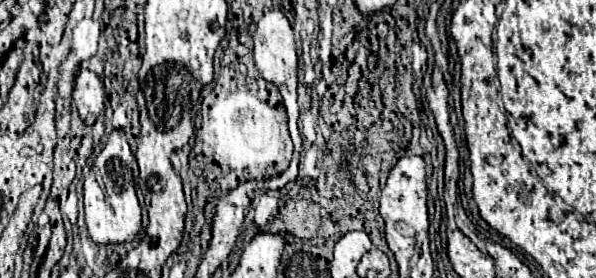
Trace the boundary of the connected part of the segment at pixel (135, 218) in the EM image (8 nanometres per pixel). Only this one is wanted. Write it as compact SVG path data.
M114 131L108 137L108 143L96 157L86 181L84 181L84 215L86 227L94 243L112 245L112 243L126 243L132 241L140 227L140 203L134 189L132 177L132 161L134 155L122 131Z

